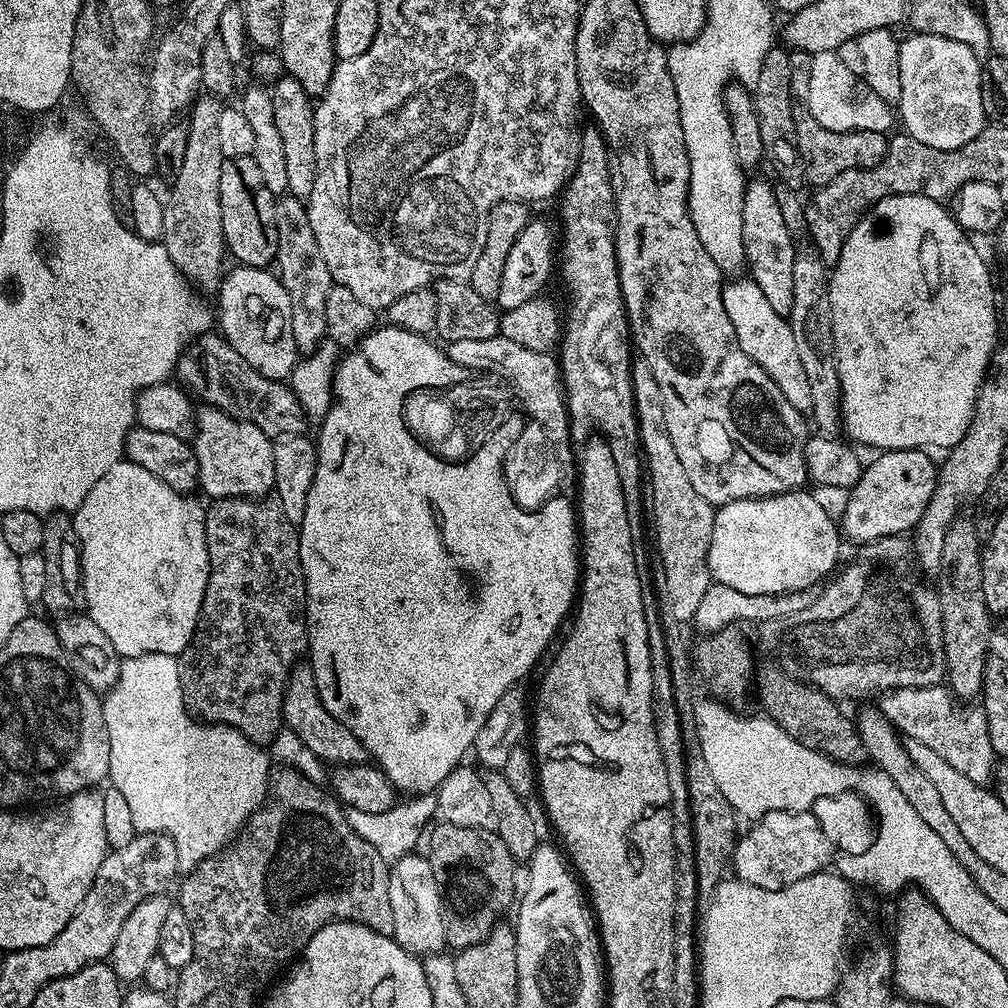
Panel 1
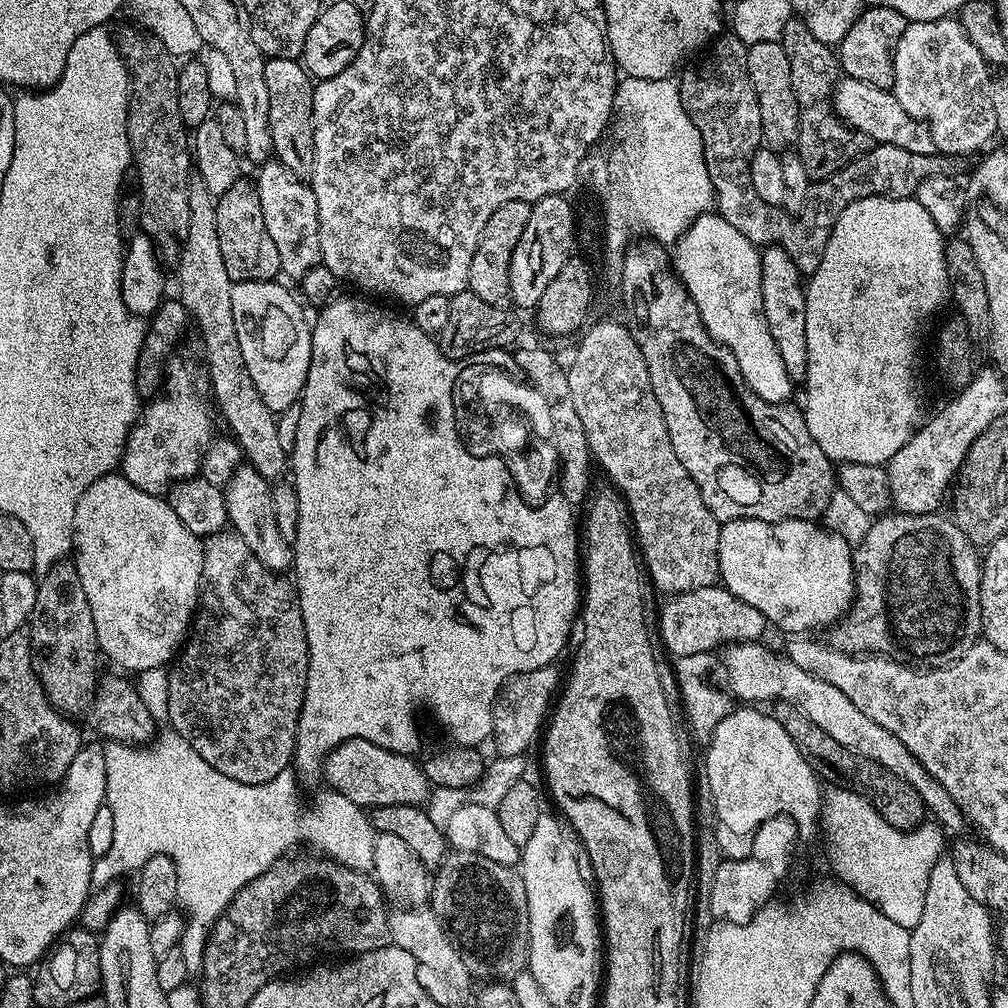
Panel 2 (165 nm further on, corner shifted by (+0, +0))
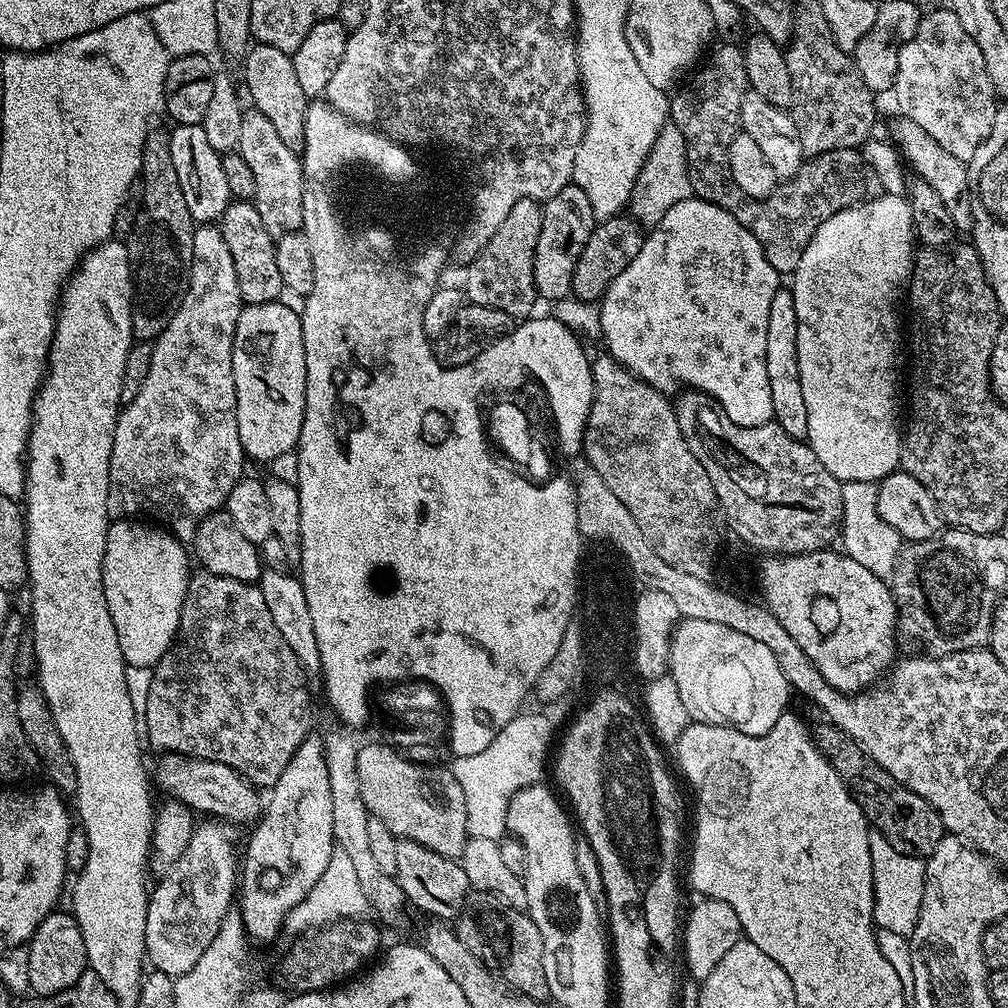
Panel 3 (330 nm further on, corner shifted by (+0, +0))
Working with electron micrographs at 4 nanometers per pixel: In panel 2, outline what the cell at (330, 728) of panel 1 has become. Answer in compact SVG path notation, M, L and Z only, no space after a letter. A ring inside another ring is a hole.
M362 738L342 742L333 748L322 761L324 776L328 779L327 787L340 792L359 808L371 810L382 806L423 805L430 796L430 785L423 767L411 756L374 746Z

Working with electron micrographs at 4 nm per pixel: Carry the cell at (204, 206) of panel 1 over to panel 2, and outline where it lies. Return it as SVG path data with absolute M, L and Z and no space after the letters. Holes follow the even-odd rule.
M196 182L189 187L190 230L186 230L186 242L180 251L180 259L175 265L176 280L180 283L178 299L184 303L189 317L200 326L204 346L208 350L206 371L210 379L210 392L215 407L224 415L231 435L234 437L243 459L262 478L276 482L289 471L290 455L282 450L278 442L277 417L262 402L250 370L242 359L242 346L238 346L238 330L234 326L234 306L232 305L232 286L234 281L226 274L226 262L222 262L222 246L218 246L218 218L216 200L212 193Z

